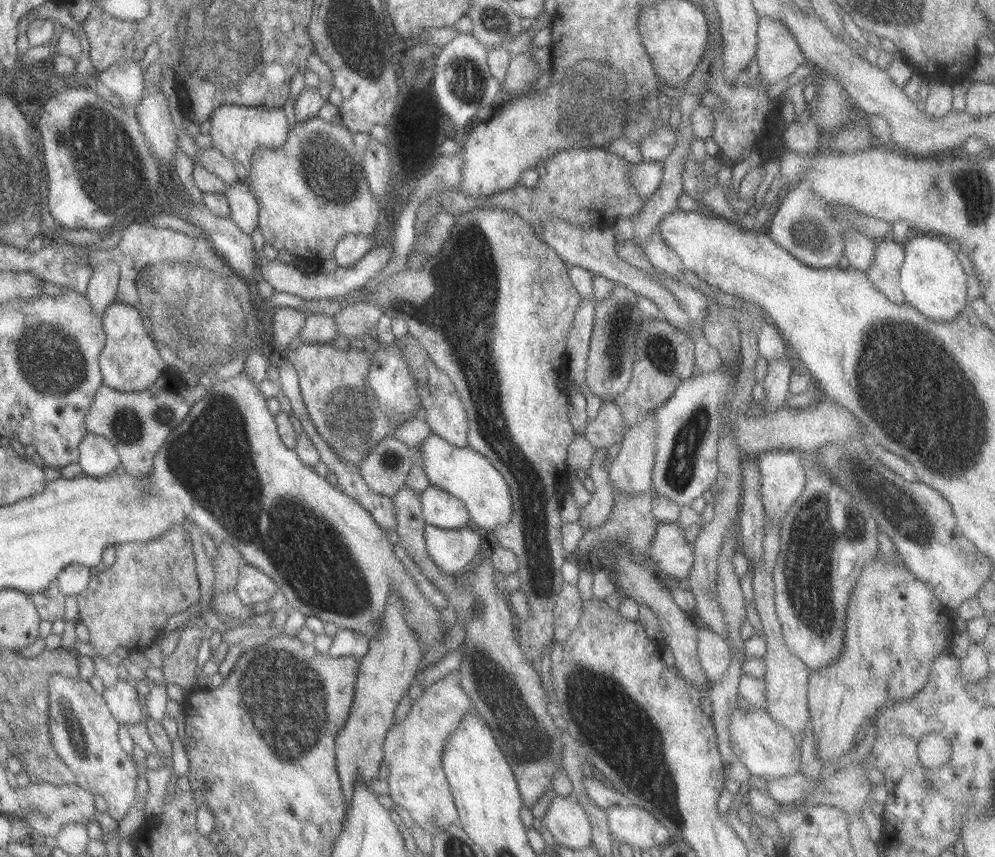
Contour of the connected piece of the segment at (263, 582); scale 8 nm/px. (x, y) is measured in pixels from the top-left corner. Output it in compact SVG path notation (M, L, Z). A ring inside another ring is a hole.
M244 561L239 564L238 579L233 591L244 605L267 602L277 590L276 584L263 571Z

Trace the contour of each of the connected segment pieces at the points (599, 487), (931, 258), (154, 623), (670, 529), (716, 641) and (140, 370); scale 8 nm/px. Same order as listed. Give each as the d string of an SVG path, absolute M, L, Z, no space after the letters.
M597 449L586 472L593 484L593 491L587 504L579 508L577 524L581 526L583 532L603 524L613 505L612 486L608 479L608 466L605 466L605 455L605 450Z
M911 234L903 243L904 257L898 270L898 287L907 306L915 308L931 322L951 322L957 318L969 301L965 299L965 273L961 270L955 252L949 250L942 237L930 234Z
M173 525L159 539L115 544L114 548L113 564L91 575L88 585L74 596L77 624L87 629L87 644L99 657L149 647L170 616L199 600L191 540L181 525Z
M659 523L651 539L650 559L658 566L656 573L661 578L683 580L688 578L694 563L692 545L685 540L681 528L673 523Z
M699 626L696 632L696 657L709 683L715 682L730 663L730 648L722 638Z
M117 301L109 304L100 316L104 345L97 357L102 386L119 392L146 390L167 366L160 359L153 340L143 328L141 312Z

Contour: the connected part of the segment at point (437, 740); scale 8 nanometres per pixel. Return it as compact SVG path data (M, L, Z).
M449 674L433 682L432 686L424 690L420 698L411 701L410 709L403 718L403 721L391 725L386 732L386 737L382 744L382 760L387 764L389 769L389 774L386 778L389 789L388 797L395 805L407 812L414 824L420 826L431 836L440 830L446 829L449 825L455 825L458 822L456 808L450 795L450 788L442 771L442 750L447 737L457 728L462 718L466 714L476 713L474 704L463 692L458 682Z

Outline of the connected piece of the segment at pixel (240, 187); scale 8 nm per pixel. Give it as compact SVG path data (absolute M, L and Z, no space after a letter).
M241 179L227 186L224 196L228 204L228 217L243 234L251 235L257 226L258 204Z

